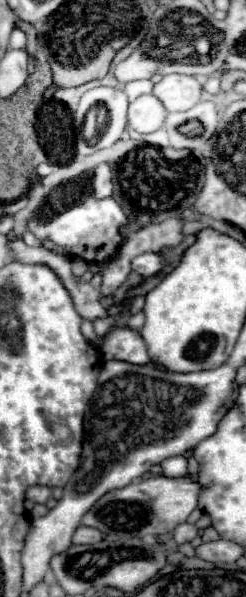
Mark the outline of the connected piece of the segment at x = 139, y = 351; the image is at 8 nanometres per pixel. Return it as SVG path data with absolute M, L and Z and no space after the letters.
M111 326L109 332L105 334L105 340L101 342L99 350L101 350L103 360L123 360L129 364L155 366L159 370L165 370L163 366L159 366L151 360L141 334L131 330L131 328Z

